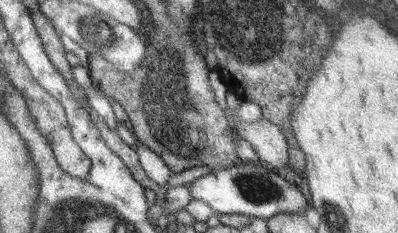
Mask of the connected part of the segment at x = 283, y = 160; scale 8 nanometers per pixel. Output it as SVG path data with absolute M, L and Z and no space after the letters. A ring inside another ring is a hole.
M260 118L254 122L235 122L234 129L256 149L266 167L279 169L289 165L290 145L281 126Z

